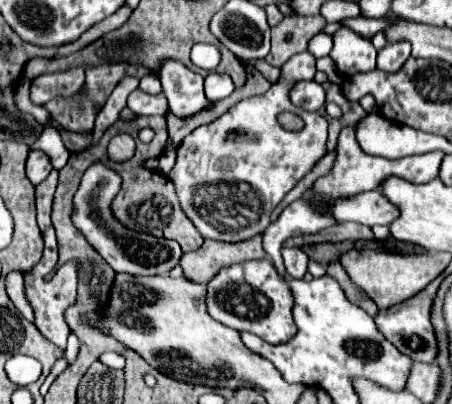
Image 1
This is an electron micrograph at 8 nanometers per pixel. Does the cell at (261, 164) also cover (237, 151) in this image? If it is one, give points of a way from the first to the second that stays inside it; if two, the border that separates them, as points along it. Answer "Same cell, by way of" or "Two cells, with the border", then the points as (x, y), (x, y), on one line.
Same cell, by way of (254, 148)

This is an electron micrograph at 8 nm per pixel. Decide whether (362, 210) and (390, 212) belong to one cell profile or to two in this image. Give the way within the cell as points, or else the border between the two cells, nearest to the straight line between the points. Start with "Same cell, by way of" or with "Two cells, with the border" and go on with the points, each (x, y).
Same cell, by way of (377, 219)

